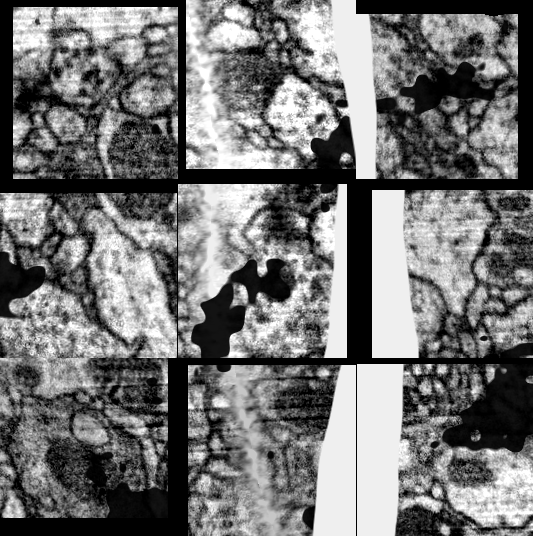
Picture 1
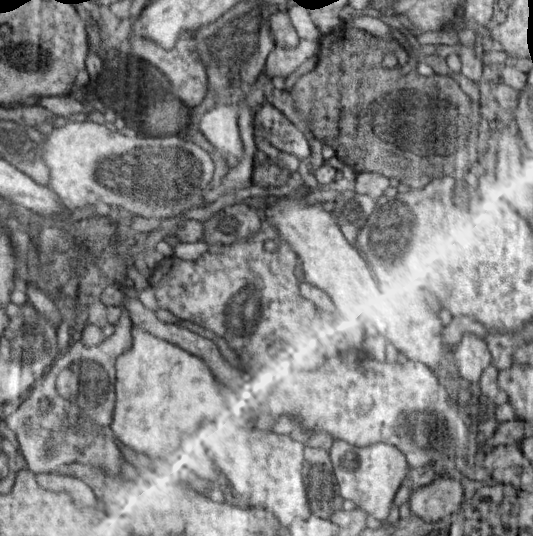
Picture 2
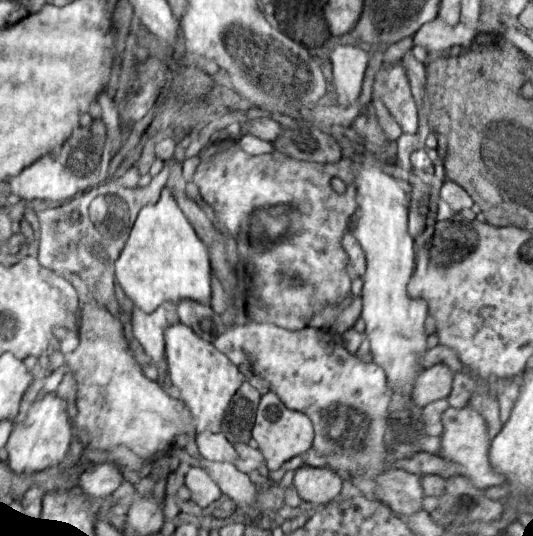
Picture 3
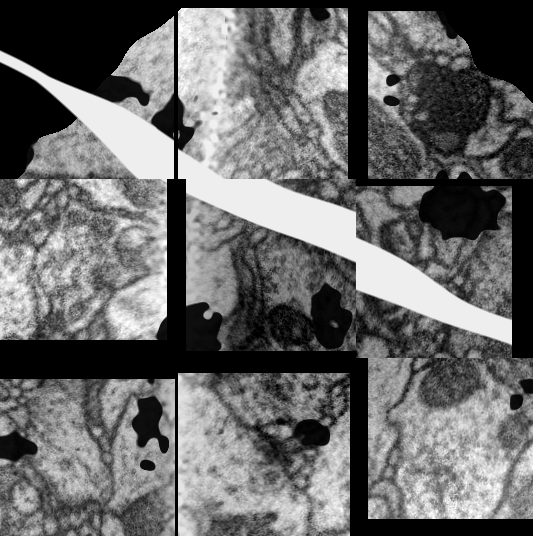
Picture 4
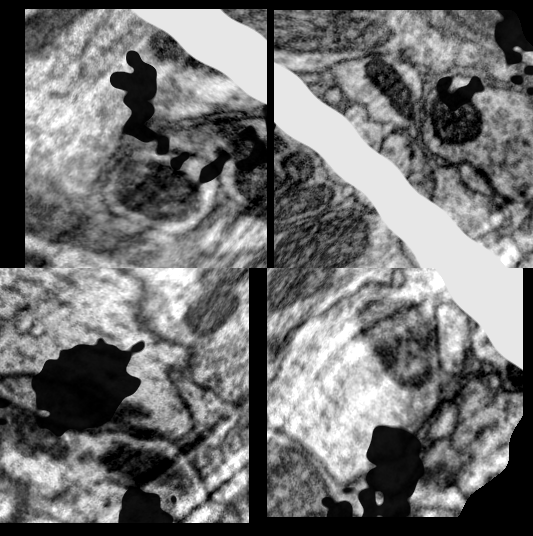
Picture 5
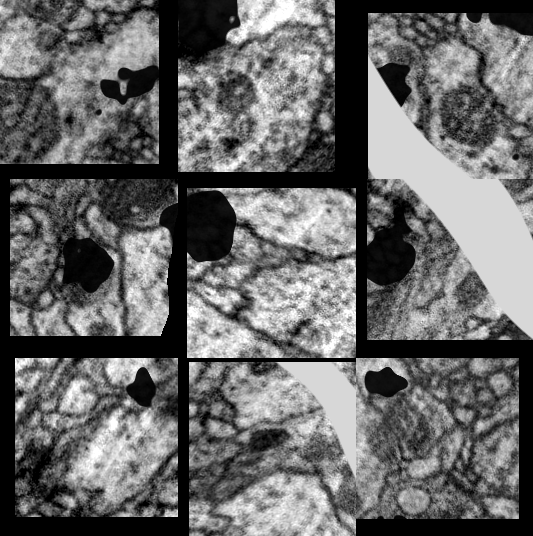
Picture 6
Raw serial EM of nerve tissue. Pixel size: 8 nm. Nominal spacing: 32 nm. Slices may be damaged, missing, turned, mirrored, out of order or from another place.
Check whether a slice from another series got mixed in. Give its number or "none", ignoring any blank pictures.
5

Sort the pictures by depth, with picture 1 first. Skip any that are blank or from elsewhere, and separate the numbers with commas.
1, 6, 4, 3, 2

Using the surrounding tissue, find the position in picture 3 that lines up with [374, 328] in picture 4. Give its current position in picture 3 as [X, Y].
[372, 166]

